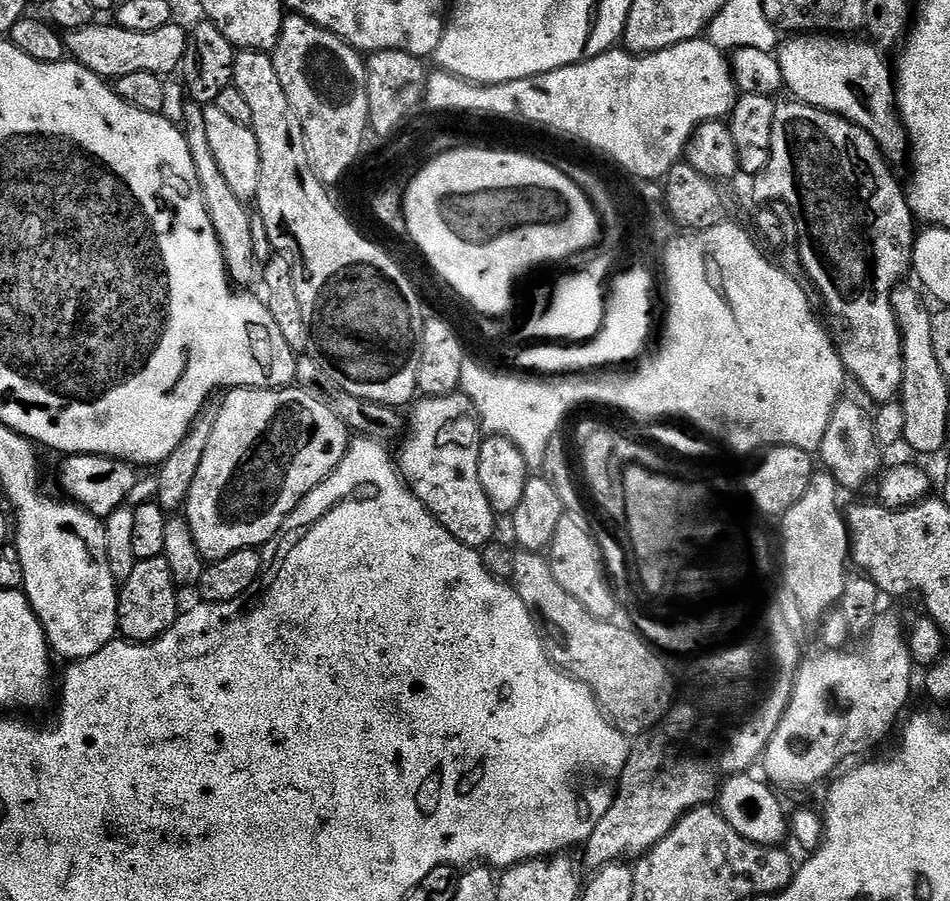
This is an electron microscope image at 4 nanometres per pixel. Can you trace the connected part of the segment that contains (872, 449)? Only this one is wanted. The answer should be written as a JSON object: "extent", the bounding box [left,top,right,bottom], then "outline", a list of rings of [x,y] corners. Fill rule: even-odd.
{"extent":[818,398,885,490],"outline":[[[841,398],[834,406],[834,414],[830,414],[830,426],[826,426],[826,434],[818,449],[819,463],[820,460],[824,463],[821,464],[823,471],[830,473],[844,490],[864,488],[868,483],[871,485],[879,477],[885,463],[882,445],[876,438],[873,417],[862,405],[848,399]]]}

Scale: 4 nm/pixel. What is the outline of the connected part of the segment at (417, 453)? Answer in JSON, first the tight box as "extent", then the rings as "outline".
{"extent":[398,394,498,550],"outline":[[[463,394],[429,396],[417,399],[412,410],[412,417],[409,415],[406,420],[406,435],[399,445],[400,456],[398,452],[398,471],[404,477],[404,483],[431,510],[437,522],[458,538],[458,542],[477,550],[484,549],[497,539],[498,514],[490,506],[490,498],[486,498],[486,490],[482,490],[482,482],[478,479],[482,425],[471,398]]]}

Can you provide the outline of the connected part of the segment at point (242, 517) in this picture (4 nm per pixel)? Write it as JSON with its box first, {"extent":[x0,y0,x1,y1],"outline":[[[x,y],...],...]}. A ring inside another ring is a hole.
{"extent":[186,388,350,561],"outline":[[[233,388],[221,402],[206,455],[188,491],[186,519],[205,561],[221,560],[238,550],[263,549],[280,535],[285,520],[342,462],[350,430],[319,395],[307,388]]]}

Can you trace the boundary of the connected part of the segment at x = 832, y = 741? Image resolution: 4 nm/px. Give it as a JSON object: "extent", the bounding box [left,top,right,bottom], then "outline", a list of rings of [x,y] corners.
{"extent":[762,620,914,790],"outline":[[[883,620],[868,633],[861,648],[824,648],[813,656],[805,655],[801,659],[792,682],[792,697],[786,706],[786,714],[782,714],[782,722],[778,724],[778,730],[774,730],[762,757],[763,775],[769,784],[783,790],[806,788],[819,780],[827,781],[839,764],[847,765],[851,756],[860,756],[878,747],[891,734],[896,719],[898,724],[900,711],[912,696],[914,661],[905,625],[896,620]]]}

